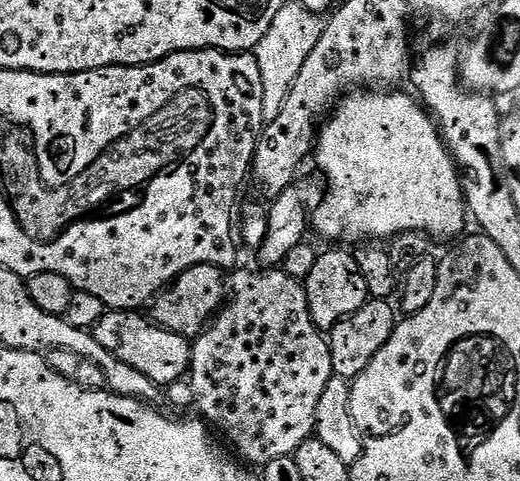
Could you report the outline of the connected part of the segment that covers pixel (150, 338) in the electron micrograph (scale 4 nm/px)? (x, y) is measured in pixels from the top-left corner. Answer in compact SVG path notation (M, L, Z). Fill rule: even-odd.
M108 310L101 318L101 322L97 322L93 331L97 342L101 342L101 346L105 346L109 354L121 358L121 362L133 366L133 370L145 374L145 378L149 378L157 385L175 384L182 376L184 379L190 373L192 341L181 334L165 330L142 311Z

